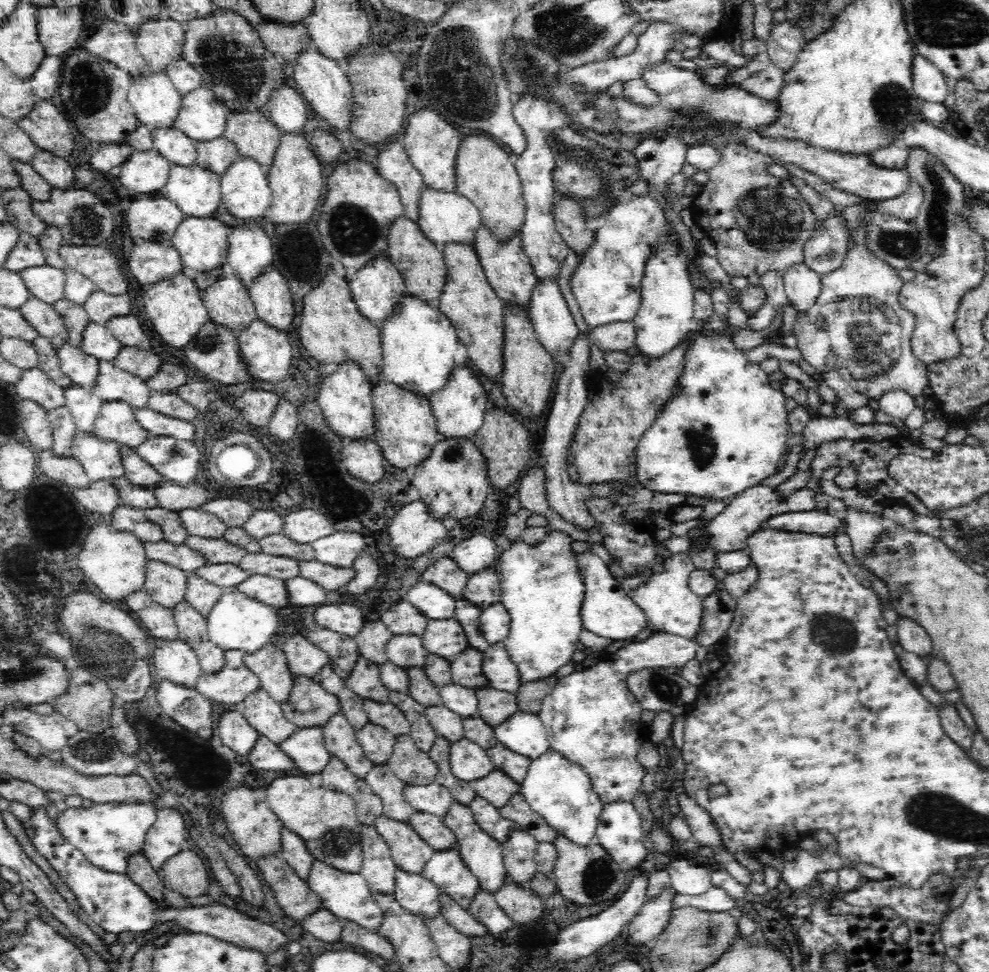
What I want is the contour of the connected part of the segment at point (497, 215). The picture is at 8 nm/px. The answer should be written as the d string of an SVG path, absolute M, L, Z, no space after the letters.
M474 132L466 134L459 143L455 158L455 190L465 195L478 207L482 224L498 239L508 239L524 226L526 203L523 199L523 186L515 167L514 158L491 137Z

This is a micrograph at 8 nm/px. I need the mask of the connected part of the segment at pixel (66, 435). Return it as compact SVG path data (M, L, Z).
M66 405L47 411L47 419L52 427L52 453L62 458L73 456L72 441L77 431L70 409Z

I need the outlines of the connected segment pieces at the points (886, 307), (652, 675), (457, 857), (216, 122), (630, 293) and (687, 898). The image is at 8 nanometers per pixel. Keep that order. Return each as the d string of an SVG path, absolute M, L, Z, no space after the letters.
M912 175L907 178L910 184L902 194L894 198L872 201L868 203L867 210L857 218L856 229L851 234L854 244L847 252L846 260L838 270L830 271L821 277L822 290L810 310L797 318L793 326L793 334L797 339L797 346L802 358L811 364L818 373L840 374L851 388L866 395L872 400L879 399L884 392L890 390L903 390L910 396L920 396L928 386L929 375L926 364L922 364L914 356L911 349L911 332L914 328L914 316L899 305L899 291L902 290L903 281L898 275L898 269L890 266L870 252L866 245L866 223L862 223L868 212L880 212L902 220L914 220L920 205L923 203L923 190Z
M642 668L626 674L630 692L644 710L684 715L696 700L698 687L682 678L679 671L665 668Z
M456 845L435 851L427 859L421 875L430 879L442 894L450 895L464 910L468 910L478 892L479 880L466 866Z
M206 86L187 92L179 104L174 127L189 135L195 142L224 137L226 105Z
M630 196L604 214L606 224L596 230L596 240L579 257L579 265L571 276L571 290L582 316L589 326L598 328L611 322L633 322L641 305L641 280L645 264L660 247L660 240L672 226L664 218L658 202L650 196Z
M714 886L698 896L674 893L673 905L674 909L682 906L692 906L706 912L728 912L728 910L736 907L734 898L730 898L723 888Z

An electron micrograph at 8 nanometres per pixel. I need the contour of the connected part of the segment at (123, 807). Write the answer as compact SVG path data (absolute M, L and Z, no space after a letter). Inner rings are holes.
M128 802L93 804L88 809L68 807L60 812L56 823L60 834L63 834L72 846L81 850L94 866L124 874L126 873L126 856L134 852L143 853L146 832L156 823L158 811L155 804Z

